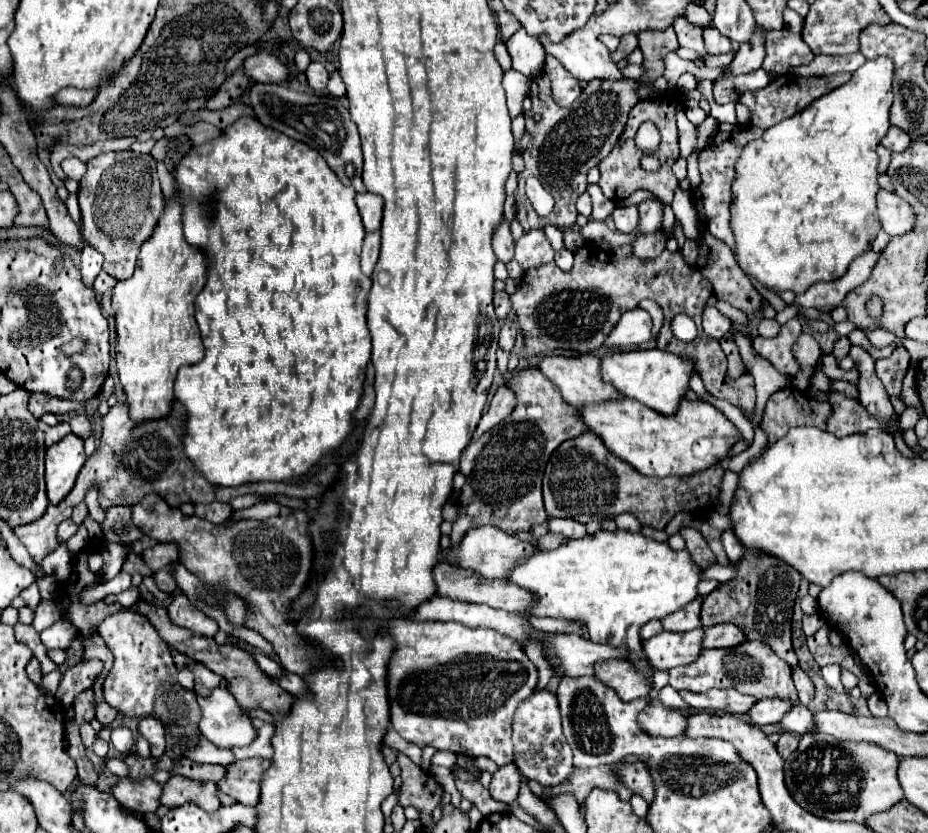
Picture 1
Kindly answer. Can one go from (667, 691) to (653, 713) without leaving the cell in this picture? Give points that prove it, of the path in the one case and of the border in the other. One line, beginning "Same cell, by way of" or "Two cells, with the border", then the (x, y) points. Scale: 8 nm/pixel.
Two cells, with the border (656, 700), (659, 703), (661, 703), (661, 705), (667, 706), (668, 708), (686, 711)

